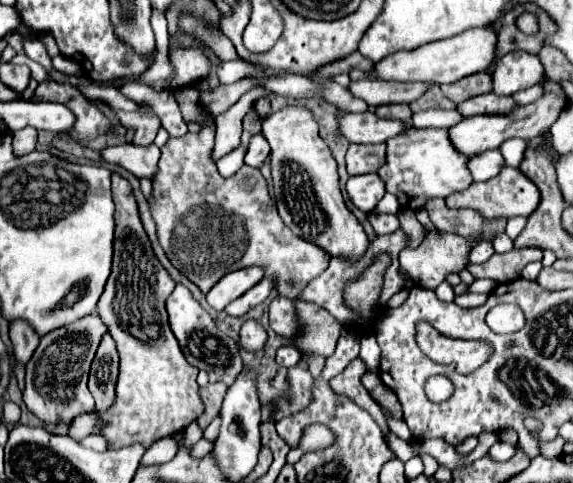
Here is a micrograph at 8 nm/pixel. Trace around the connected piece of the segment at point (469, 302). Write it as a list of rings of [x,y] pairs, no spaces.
[[[462,294],[454,302],[462,308],[478,308],[488,300],[488,294]]]

